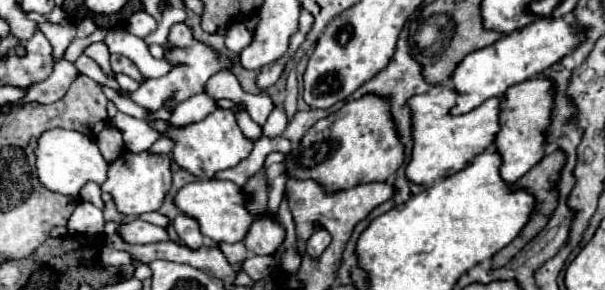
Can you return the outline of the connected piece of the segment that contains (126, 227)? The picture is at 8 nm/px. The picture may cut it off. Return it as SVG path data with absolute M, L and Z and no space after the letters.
M140 218L126 222L126 224L118 224L116 230L126 242L132 242L132 244L152 244L152 242L168 240L168 234L166 234L164 228L148 224Z

